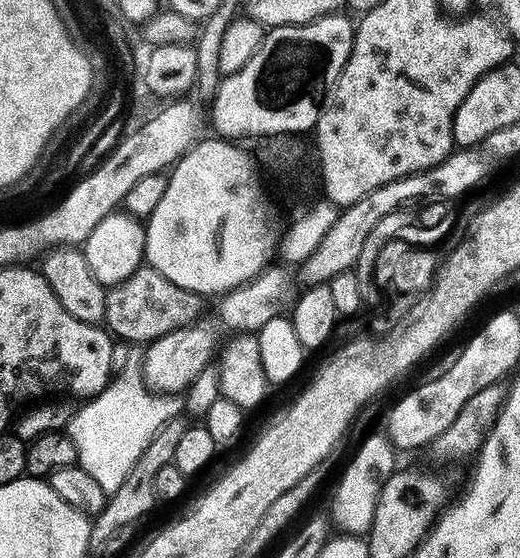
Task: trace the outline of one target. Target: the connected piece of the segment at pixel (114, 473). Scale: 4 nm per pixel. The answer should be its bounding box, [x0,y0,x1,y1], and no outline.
[68,381,184,496]

